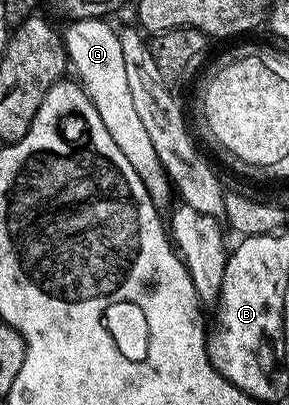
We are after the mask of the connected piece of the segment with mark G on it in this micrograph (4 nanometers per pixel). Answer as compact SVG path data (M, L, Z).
M74 19L67 25L68 28L63 28L62 38L71 70L76 70L75 78L92 98L94 109L98 109L98 117L102 117L102 125L106 125L106 129L110 129L110 137L114 137L114 145L118 145L118 149L122 149L126 156L126 161L134 165L134 173L142 177L153 199L163 201L168 195L168 189L170 193L170 180L160 164L154 141L150 141L150 136L146 134L146 129L138 118L138 112L134 110L130 84L126 82L122 41L117 28L112 28L104 19Z

